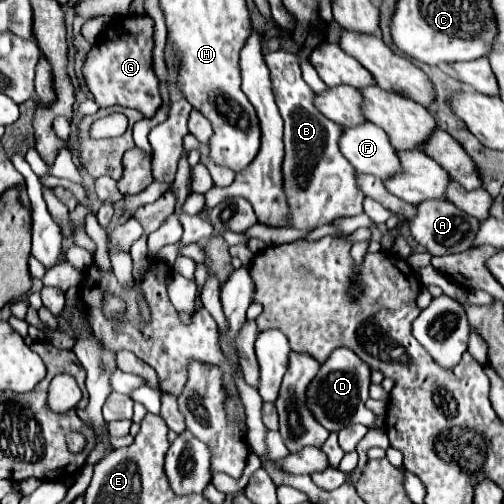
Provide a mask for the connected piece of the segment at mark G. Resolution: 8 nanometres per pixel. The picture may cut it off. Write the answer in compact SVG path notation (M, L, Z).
M118 15L110 21L102 37L86 53L82 75L94 101L100 107L132 107L148 119L162 105L160 79L154 73L154 19L148 15Z

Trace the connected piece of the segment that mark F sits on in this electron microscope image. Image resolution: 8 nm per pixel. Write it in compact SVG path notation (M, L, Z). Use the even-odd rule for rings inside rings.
M374 123L344 129L340 149L358 173L368 173L380 179L390 179L402 173L398 153L390 145L386 131Z

